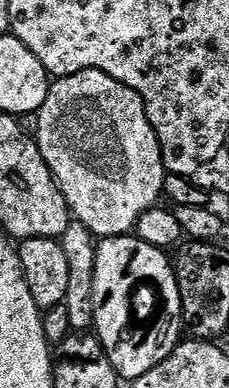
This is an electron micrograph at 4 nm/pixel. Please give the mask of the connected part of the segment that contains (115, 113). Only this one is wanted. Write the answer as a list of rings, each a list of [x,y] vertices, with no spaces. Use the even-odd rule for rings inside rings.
[[[93,68],[57,77],[49,85],[47,97],[43,100],[44,106],[38,111],[38,149],[58,183],[58,189],[64,194],[71,217],[82,228],[86,227],[91,232],[87,233],[94,238],[133,233],[138,227],[140,214],[163,199],[168,175],[158,135],[148,118],[142,96],[116,82],[116,78]]]

